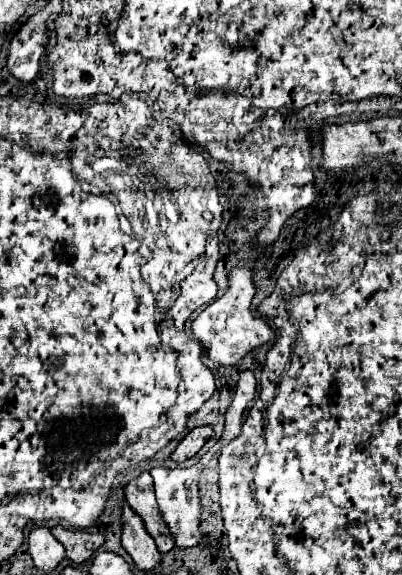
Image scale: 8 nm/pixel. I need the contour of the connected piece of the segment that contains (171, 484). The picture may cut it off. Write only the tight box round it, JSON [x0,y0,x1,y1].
[151,464,201,548]

